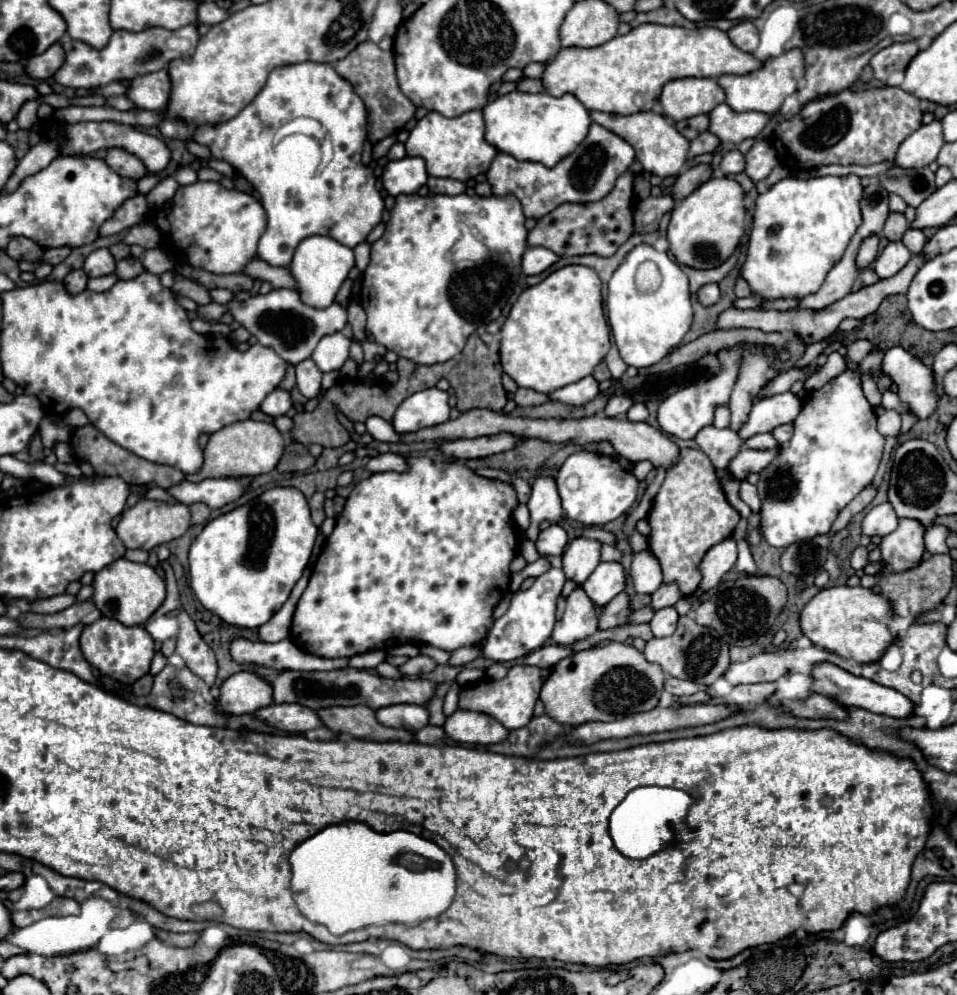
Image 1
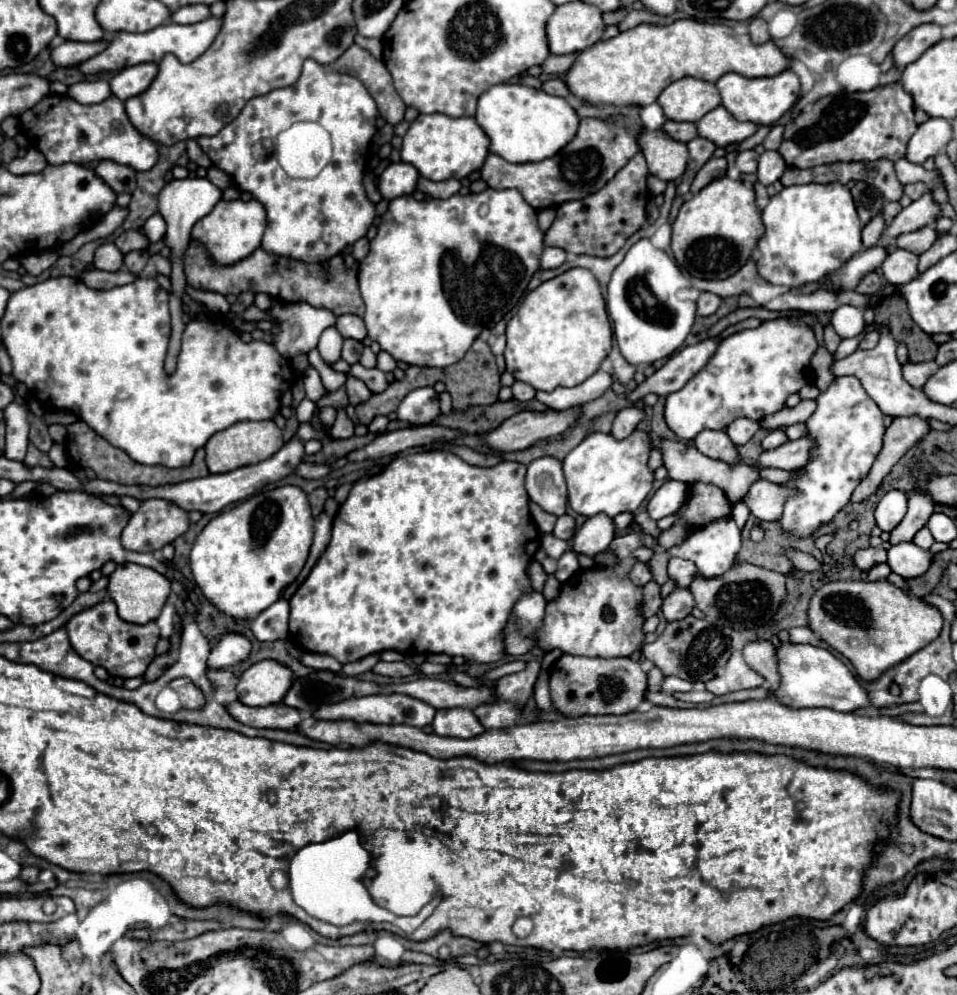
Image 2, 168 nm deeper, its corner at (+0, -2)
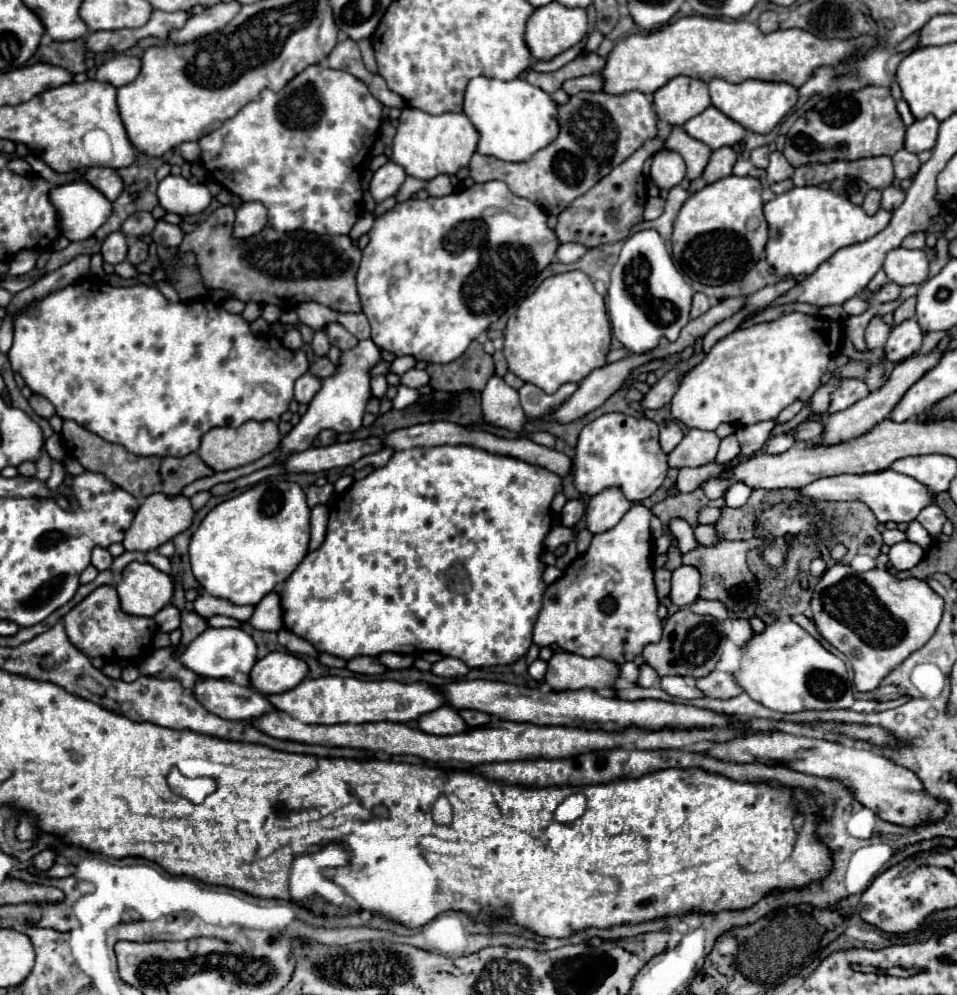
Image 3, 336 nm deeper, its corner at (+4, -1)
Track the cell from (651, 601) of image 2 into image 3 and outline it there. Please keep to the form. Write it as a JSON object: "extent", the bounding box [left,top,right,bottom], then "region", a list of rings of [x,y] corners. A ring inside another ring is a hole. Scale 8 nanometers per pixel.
{"extent":[654,568,672,598],"region":[[[658,568],[654,572],[654,578],[656,578],[656,590],[658,590],[658,598],[666,598],[670,594],[670,578],[672,578],[672,572],[666,570],[666,568]]]}

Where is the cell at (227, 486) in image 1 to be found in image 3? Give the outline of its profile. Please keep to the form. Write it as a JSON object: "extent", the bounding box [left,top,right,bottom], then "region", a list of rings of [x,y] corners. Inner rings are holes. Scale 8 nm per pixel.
{"extent":[278,338,382,460],"region":[[[370,338],[360,340],[354,348],[342,350],[336,372],[328,378],[322,378],[322,388],[316,392],[316,396],[308,404],[306,414],[292,428],[292,432],[282,438],[282,444],[280,444],[282,454],[280,454],[278,460],[286,458],[286,454],[308,450],[320,430],[326,430],[326,428],[330,428],[334,432],[354,432],[354,430],[358,430],[362,426],[362,416],[364,416],[366,404],[372,398],[372,390],[370,390],[372,374],[370,374],[370,370],[380,360],[382,360],[382,350]]]}

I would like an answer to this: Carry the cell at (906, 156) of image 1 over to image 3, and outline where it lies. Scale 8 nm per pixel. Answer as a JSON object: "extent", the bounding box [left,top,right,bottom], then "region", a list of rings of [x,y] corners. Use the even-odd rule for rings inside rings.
{"extent":[904,116,940,152],"region":[[[926,116],[922,120],[914,120],[908,128],[906,128],[906,142],[904,148],[908,152],[924,152],[924,150],[932,150],[938,138],[938,128],[940,122],[934,116]]]}

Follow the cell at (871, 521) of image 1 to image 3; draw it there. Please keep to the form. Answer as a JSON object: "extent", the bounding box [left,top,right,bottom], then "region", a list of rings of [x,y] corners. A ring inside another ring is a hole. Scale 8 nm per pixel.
{"extent":[800,468,934,522],"region":[[[892,468],[880,470],[880,472],[866,472],[866,474],[840,474],[840,476],[832,476],[832,478],[820,478],[818,482],[812,482],[810,486],[800,490],[806,498],[822,501],[853,501],[860,500],[864,502],[874,516],[878,518],[878,522],[910,522],[918,516],[918,512],[922,508],[926,508],[928,504],[934,504],[934,496],[932,492],[918,482],[912,476],[894,472]]]}

